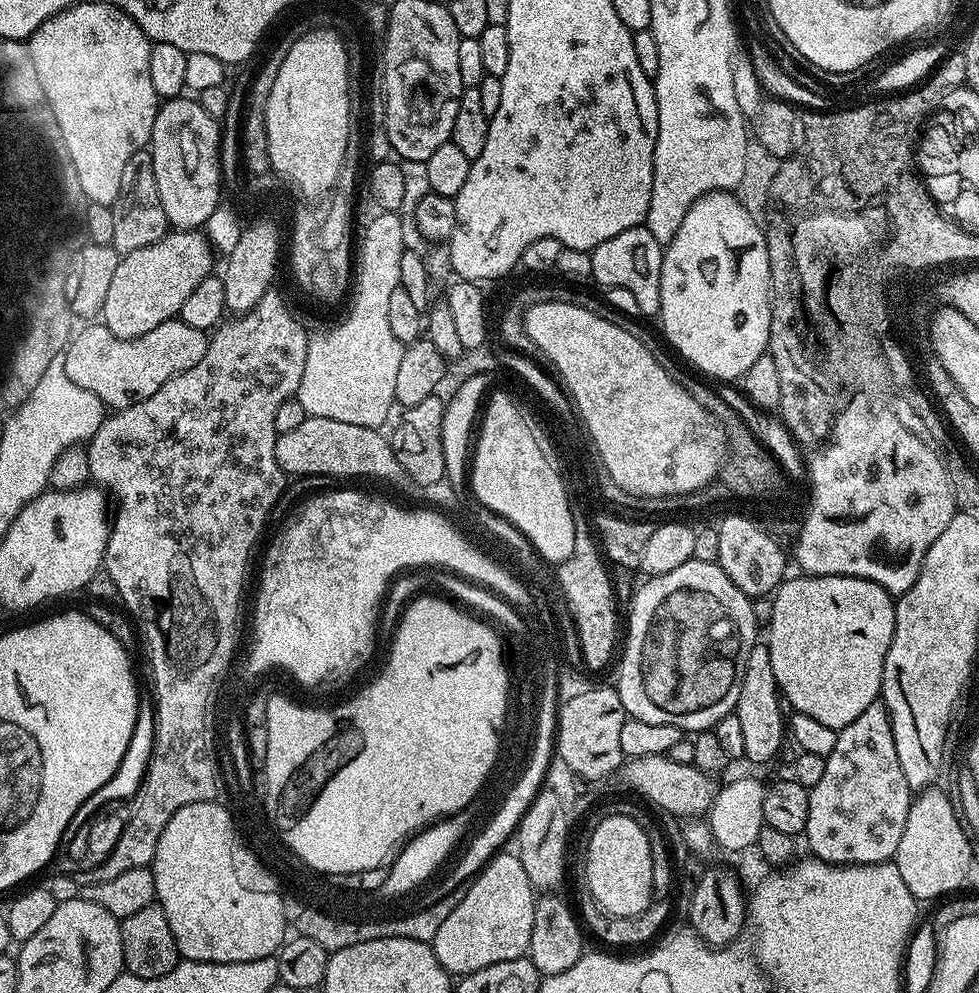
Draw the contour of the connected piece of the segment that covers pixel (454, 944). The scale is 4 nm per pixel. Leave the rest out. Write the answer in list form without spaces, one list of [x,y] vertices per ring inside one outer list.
[[[506,851],[492,856],[491,860],[480,869],[475,879],[467,885],[466,896],[462,902],[447,915],[446,922],[442,923],[430,942],[438,962],[453,977],[468,976],[474,970],[494,966],[494,962],[517,960],[527,953],[538,896],[530,878],[526,878],[526,870],[522,870],[522,862],[511,851]]]

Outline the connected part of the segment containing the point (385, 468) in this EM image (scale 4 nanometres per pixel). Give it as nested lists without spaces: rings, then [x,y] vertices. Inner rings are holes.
[[[305,415],[298,430],[277,436],[274,454],[278,458],[278,466],[282,466],[289,477],[377,476],[380,480],[388,480],[400,472],[400,463],[396,461],[389,437],[381,429],[334,422],[334,418]]]

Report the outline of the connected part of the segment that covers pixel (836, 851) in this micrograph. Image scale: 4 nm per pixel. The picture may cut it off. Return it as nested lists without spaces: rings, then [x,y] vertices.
[[[877,702],[866,706],[850,726],[839,729],[834,742],[834,750],[824,757],[826,771],[822,774],[818,786],[814,786],[808,793],[809,796],[809,816],[806,818],[803,830],[803,839],[808,839],[808,848],[813,857],[817,860],[824,860],[827,864],[883,864],[891,861],[898,850],[898,842],[902,842],[902,830],[906,826],[906,818],[910,814],[910,806],[914,799],[914,790],[906,782],[906,774],[902,774],[902,766],[898,762],[898,750],[894,750],[894,732],[892,723],[888,718],[888,711],[884,709],[883,703]]]

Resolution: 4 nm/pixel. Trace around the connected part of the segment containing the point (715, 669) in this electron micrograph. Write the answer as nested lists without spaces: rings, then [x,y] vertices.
[[[690,559],[682,566],[678,566],[678,570],[670,570],[670,574],[649,576],[643,582],[645,584],[632,596],[632,609],[627,609],[626,612],[630,618],[630,630],[622,644],[622,655],[618,660],[620,673],[617,674],[616,681],[614,681],[614,687],[620,695],[624,711],[633,720],[666,722],[670,726],[678,726],[685,734],[715,729],[716,723],[722,718],[726,718],[726,714],[736,711],[738,694],[742,690],[742,674],[746,670],[746,658],[750,654],[753,644],[758,640],[758,636],[756,636],[758,627],[754,620],[752,600],[730,580],[717,563],[711,564],[701,560]]]

